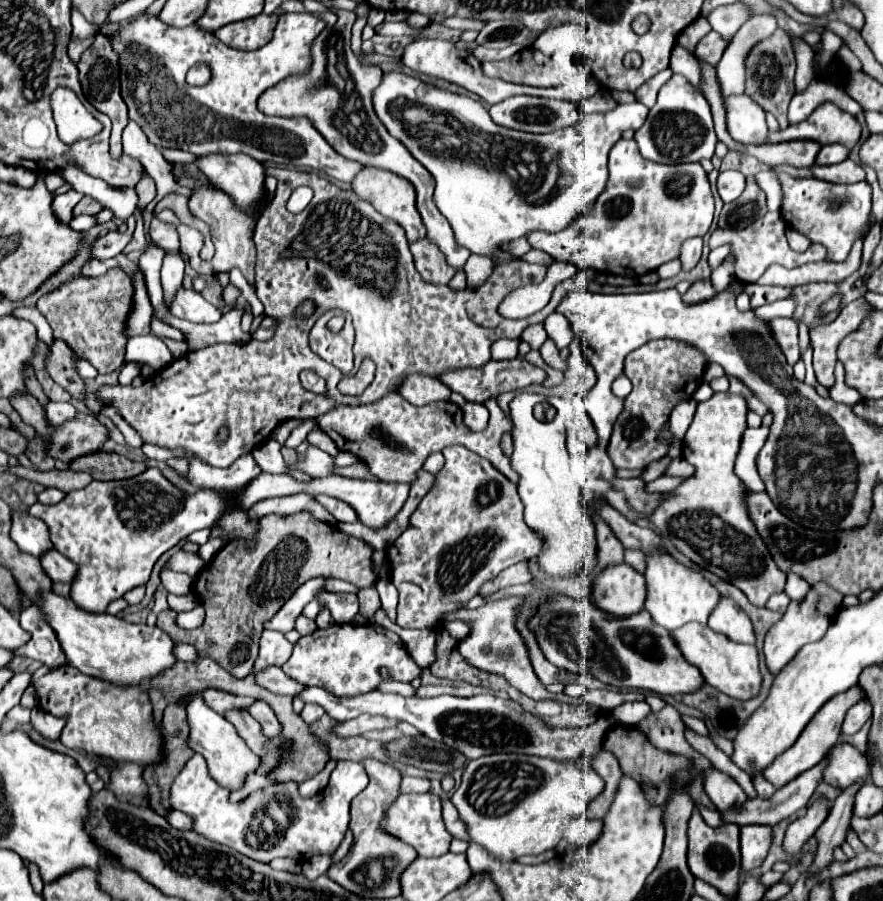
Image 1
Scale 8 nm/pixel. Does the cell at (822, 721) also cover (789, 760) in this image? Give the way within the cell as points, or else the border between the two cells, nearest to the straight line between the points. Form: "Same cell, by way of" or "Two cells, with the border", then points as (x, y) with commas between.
Same cell, by way of (805, 742)

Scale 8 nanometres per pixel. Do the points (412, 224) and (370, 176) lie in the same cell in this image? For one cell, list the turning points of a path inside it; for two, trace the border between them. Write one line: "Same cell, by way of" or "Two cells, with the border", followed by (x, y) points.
Same cell, by way of (388, 206)

